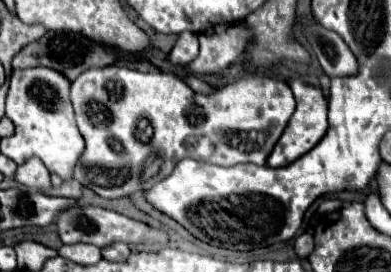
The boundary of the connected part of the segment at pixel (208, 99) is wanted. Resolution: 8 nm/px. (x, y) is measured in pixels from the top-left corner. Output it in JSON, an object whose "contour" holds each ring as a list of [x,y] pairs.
{"contour":[[[129,67],[89,69],[73,81],[71,101],[77,127],[85,137],[85,153],[75,167],[75,179],[107,199],[119,199],[151,189],[157,181],[169,177],[183,157],[223,167],[247,161],[265,165],[295,111],[295,97],[289,83],[277,81],[265,73],[247,75],[213,95],[199,95],[185,81],[167,73],[143,73]]]}

